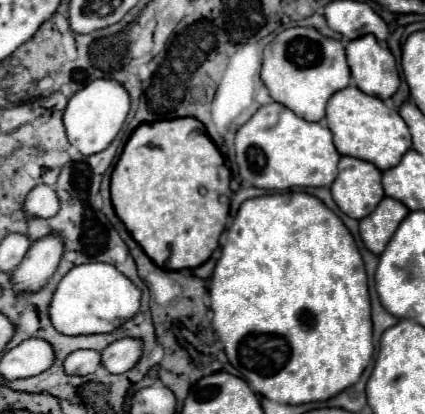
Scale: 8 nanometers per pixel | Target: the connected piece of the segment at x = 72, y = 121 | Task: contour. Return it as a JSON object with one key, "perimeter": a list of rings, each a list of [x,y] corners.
{"perimeter":[[[112,79],[92,81],[82,91],[74,93],[74,97],[70,99],[64,111],[64,125],[66,125],[70,145],[76,147],[86,157],[104,151],[118,135],[120,127],[126,121],[128,111],[130,111],[130,97],[118,81],[112,81]]]}

